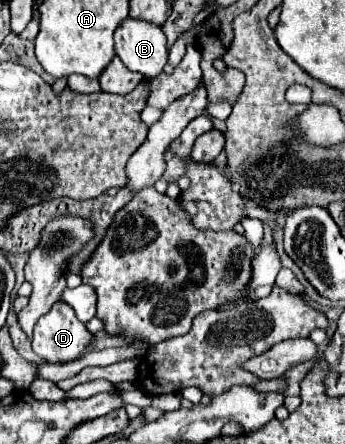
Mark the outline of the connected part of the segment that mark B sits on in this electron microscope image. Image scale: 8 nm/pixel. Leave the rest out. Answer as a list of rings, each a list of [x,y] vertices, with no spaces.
[[[126,19],[122,27],[118,27],[114,35],[114,49],[116,55],[122,59],[122,63],[144,77],[156,77],[162,73],[166,61],[168,61],[168,49],[166,49],[166,37],[162,35],[160,27],[152,27],[150,23],[138,23],[138,19]]]

